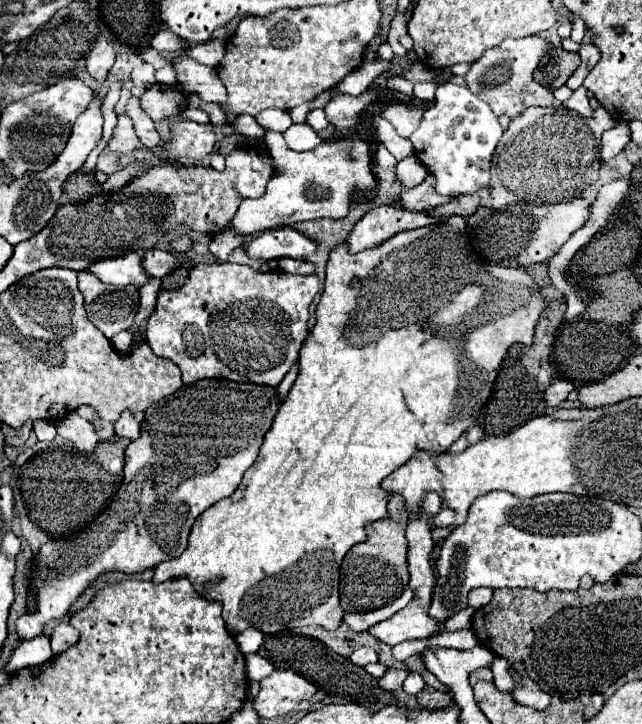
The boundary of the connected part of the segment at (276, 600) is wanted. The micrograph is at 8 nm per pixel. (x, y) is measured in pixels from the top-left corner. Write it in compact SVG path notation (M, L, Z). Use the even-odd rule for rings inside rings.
M450 217L450 219L448 219L448 221L446 221L446 223L436 223L436 225L430 225L430 227L422 227L422 229L412 229L412 231L402 231L402 233L396 233L396 235L394 235L394 237L390 237L390 239L386 239L386 241L384 241L384 243L380 243L380 245L376 245L376 247L370 247L370 249L364 249L364 251L360 251L360 253L354 253L354 255L352 255L352 253L350 253L350 251L348 251L348 243L346 243L346 241L342 241L342 243L340 243L340 245L336 245L336 247L334 247L334 249L332 249L332 251L330 251L330 259L328 259L328 267L326 267L326 281L324 281L324 293L322 293L322 299L320 299L320 303L318 303L318 307L316 307L316 325L314 325L314 327L312 327L312 331L310 331L310 335L308 335L308 337L306 337L306 339L304 339L304 343L302 343L302 349L300 349L300 361L298 361L298 365L300 365L300 375L298 375L298 379L296 379L296 383L294 383L294 385L292 385L292 389L290 389L290 393L288 393L288 395L286 395L286 399L284 399L284 403L282 403L282 407L280 407L280 409L278 409L278 413L276 413L276 417L274 417L274 423L272 423L272 427L270 427L270 431L268 431L268 433L266 433L266 435L264 435L264 443L262 443L262 447L260 447L260 455L258 455L258 459L256 459L256 461L254 461L254 465L252 465L252 467L250 467L250 469L248 469L248 471L246 471L246 473L244 473L244 477L242 477L242 483L240 483L240 485L238 485L238 489L236 489L236 491L234 491L234 495L232 495L232 497L228 497L228 499L222 499L222 501L218 501L218 503L214 503L214 505L212 505L212 507L208 507L208 509L206 509L206 511L204 511L204 513L202 513L202 515L200 515L200 517L198 517L198 519L196 519L196 521L194 521L194 527L192 527L192 531L190 531L190 539L188 539L188 547L186 547L186 551L184 551L184 553L182 553L182 555L180 555L180 557L176 557L176 559L170 559L170 561L164 561L164 563L160 563L160 565L158 565L158 567L156 567L156 573L154 573L154 579L152 579L152 581L154 581L154 583L160 583L160 581L168 581L168 579L178 579L178 577L186 577L186 579L190 579L190 581L192 581L192 585L194 585L194 589L196 589L196 591L198 591L198 593L200 593L200 595L202 595L202 597L204 597L204 599L210 599L210 601L220 601L220 603L222 603L222 605L224 605L224 621L226 621L226 623L228 623L228 627L230 627L230 629L232 629L232 631L236 631L236 633L238 633L238 631L244 631L244 629L248 629L248 627L252 627L252 625L254 625L254 627L256 627L256 629L258 629L258 627L262 627L262 623L282 623L282 619L286 619L286 623L290 623L290 627L304 627L304 625L320 625L320 627L324 627L324 629L338 629L338 627L340 627L340 623L342 623L342 617L344 617L344 609L342 609L342 607L340 607L340 593L338 593L338 581L340 581L340 563L342 563L342 559L344 559L344 555L346 555L346 553L348 553L348 549L350 549L350 547L352 547L352 545L356 545L356 543L362 543L362 539L366 539L366 531L364 531L364 525L366 525L366 523L372 523L372 521L376 521L376 519L386 519L386 517L388 517L388 511L386 511L386 503L388 503L388 497L390 497L390 495L388 495L388 493L386 493L386 491L384 491L384 489L382 489L382 481L384 481L384 479L386 479L386 477L388 477L388 475L390 475L390 473L392 473L392 471L396 471L396 469L398 469L398 467L400 467L400 465L404 465L404 463L406 463L406 461L408 461L408 459L412 459L412 457L414 457L414 455L416 455L416 453L418 453L418 451L426 451L426 453L444 453L444 451L446 451L446 449L448 449L448 447L450 447L450 445L452 445L452 443L454 443L454 441L456 441L456 439L458 439L458 437L460 437L460 435L462 435L462 433L464 433L464 431L466 431L466 429L468 429L468 427L470 427L470 425L474 425L474 423L476 423L476 421L478 421L478 417L480 417L480 411L482 411L482 407L484 407L484 405L486 405L486 399L490 399L490 391L492 391L492 389L494 389L494 387L492 387L492 383L498 383L498 385L496 385L496 393L498 393L498 411L500 411L500 407L502 407L502 409L506 409L506 411L530 411L530 391L532 391L532 385L530 385L530 379L554 379L554 371L552 371L552 365L550 365L550 353L552 353L552 345L554 345L554 339L556 339L556 329L558 329L558 327L560 327L560 323L562 323L562 319L564 319L564 303L562 303L562 301L560 301L560 297L562 297L562 293L560 293L560 291L558 291L558 289L556 289L556 288L555 288L555 287L554 287L554 285L549 285L549 286L547 286L547 287L546 287L546 293L540 293L540 287L538 287L538 283L536 283L536 281L534 281L534 279L532 279L532 275L530 275L530 273L528 273L528 271L526 271L526 269L522 269L522 267L500 267L500 265L484 265L484 263L482 263L482 259L480 259L480 257L478 257L478 255L476 255L476 253L474 253L474 251L472 251L472 249L468 249L468 241L466 241L466 239L468 239L468 237L466 237L466 229L464 229L464 227L466 227L466 221L464 221L464 219L462 219L462 217ZM438 273L448 273L448 277L446 277L446 279L444 279L444 281L436 281L436 279L434 279L434 277L432 277L432 275L438 275ZM514 345L522 345L522 347L530 347L530 345L532 345L532 347L530 347L530 375L526 375L526 367L522 367L522 347L514 347Z

